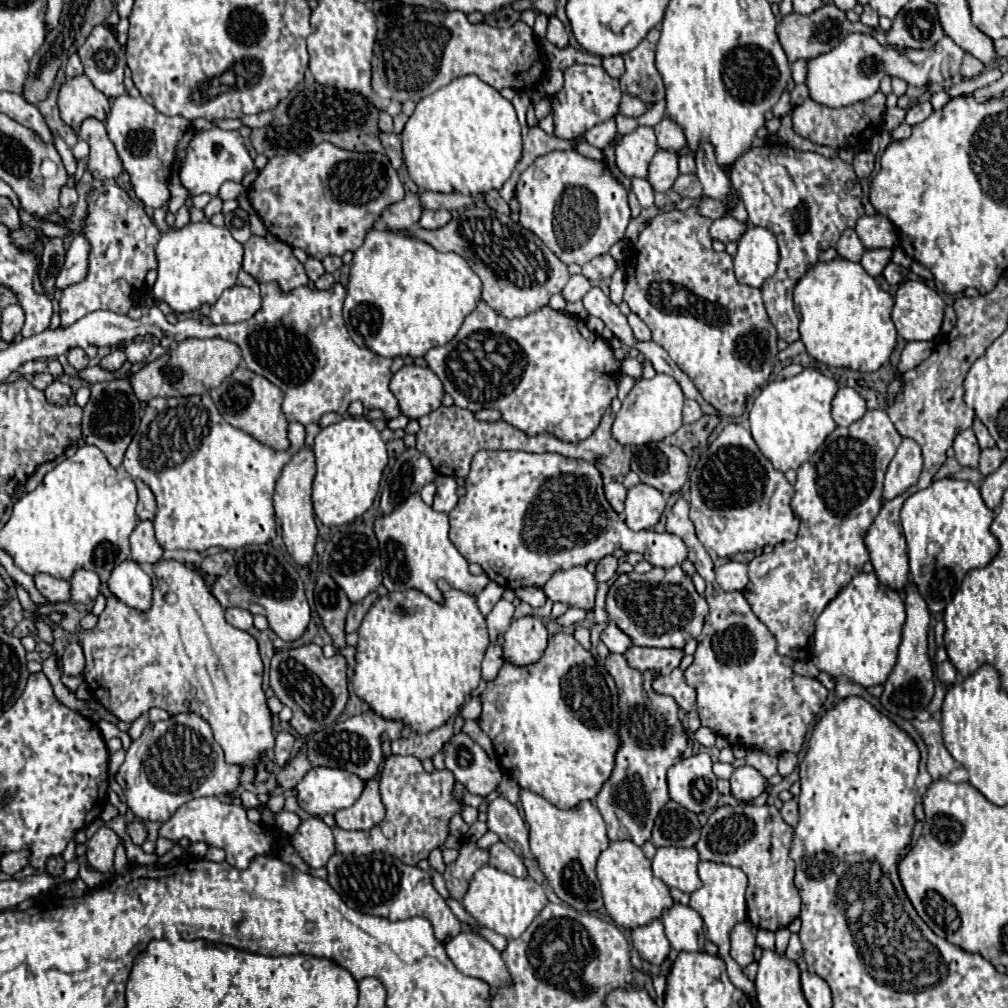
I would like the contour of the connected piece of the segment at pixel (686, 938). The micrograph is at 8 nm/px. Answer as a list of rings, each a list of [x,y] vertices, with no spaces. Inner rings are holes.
[[[674,904],[664,912],[664,928],[668,942],[678,952],[702,952],[704,950],[704,924],[698,912],[688,906]]]

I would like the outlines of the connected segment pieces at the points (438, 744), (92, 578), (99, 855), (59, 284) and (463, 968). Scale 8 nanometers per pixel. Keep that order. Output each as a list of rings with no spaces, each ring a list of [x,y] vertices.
[[[454,718],[434,730],[434,732],[428,732],[428,734],[412,734],[410,738],[400,738],[392,744],[392,754],[400,754],[400,756],[416,756],[418,760],[424,760],[424,758],[432,758],[436,752],[442,750],[442,744],[454,734],[452,732],[452,724],[454,724]]]
[[[76,570],[72,580],[70,580],[70,586],[72,586],[72,600],[74,602],[82,602],[82,604],[88,604],[88,602],[94,602],[96,596],[100,594],[100,578],[96,572],[90,572],[90,570]]]
[[[100,828],[90,842],[86,842],[86,862],[96,872],[114,872],[114,850],[118,836],[110,828]]]
[[[80,232],[70,242],[70,248],[68,248],[68,254],[66,254],[66,262],[64,262],[64,266],[62,266],[62,270],[60,270],[58,278],[56,278],[56,288],[64,290],[70,284],[82,282],[86,278],[88,256],[90,256],[90,242]]]
[[[462,930],[446,942],[446,954],[462,974],[480,978],[492,988],[510,984],[510,974],[500,952],[474,930]]]

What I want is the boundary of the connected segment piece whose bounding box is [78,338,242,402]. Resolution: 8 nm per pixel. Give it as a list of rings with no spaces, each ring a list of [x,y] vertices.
[[[190,338],[190,340],[182,342],[180,346],[176,346],[170,354],[164,354],[158,360],[148,362],[144,368],[138,370],[138,374],[128,374],[132,362],[126,362],[118,372],[106,372],[106,370],[98,372],[96,366],[94,368],[90,366],[90,368],[84,368],[82,372],[78,372],[78,378],[86,380],[88,384],[108,382],[108,380],[116,380],[116,378],[128,378],[138,400],[148,402],[156,396],[206,394],[212,388],[216,388],[218,384],[222,384],[222,380],[228,378],[238,368],[240,360],[242,360],[242,352],[234,342],[228,342],[222,338],[208,338],[208,340]]]

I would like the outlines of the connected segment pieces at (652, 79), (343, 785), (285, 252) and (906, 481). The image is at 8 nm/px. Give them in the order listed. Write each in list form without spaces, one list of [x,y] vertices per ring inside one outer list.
[[[652,28],[646,38],[628,54],[624,54],[626,72],[620,76],[624,94],[640,98],[644,104],[664,100],[664,82],[654,66],[654,48],[660,38],[660,28]]]
[[[312,768],[298,784],[298,804],[312,816],[336,814],[362,794],[364,782],[340,768]]]
[[[250,236],[250,240],[244,244],[244,270],[248,274],[252,274],[256,278],[256,282],[272,282],[272,280],[278,282],[284,292],[308,284],[308,276],[304,272],[304,266],[296,260],[290,246],[280,240],[270,244],[262,236]]]
[[[904,438],[886,472],[882,492],[884,502],[894,500],[896,496],[912,488],[918,482],[920,472],[922,472],[922,450],[918,448],[918,444],[914,444],[914,440]]]

